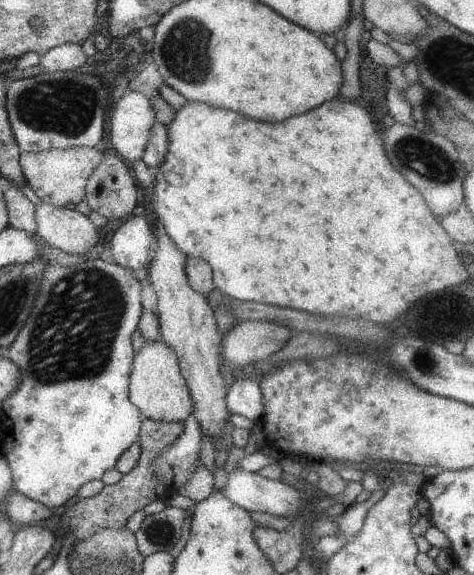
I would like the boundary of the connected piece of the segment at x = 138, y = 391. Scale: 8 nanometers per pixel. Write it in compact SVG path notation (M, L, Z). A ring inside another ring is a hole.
M146 341L134 352L128 375L128 400L138 409L140 417L155 421L178 422L183 421L192 412L192 403L188 387L181 377L178 361L174 351L163 341Z

